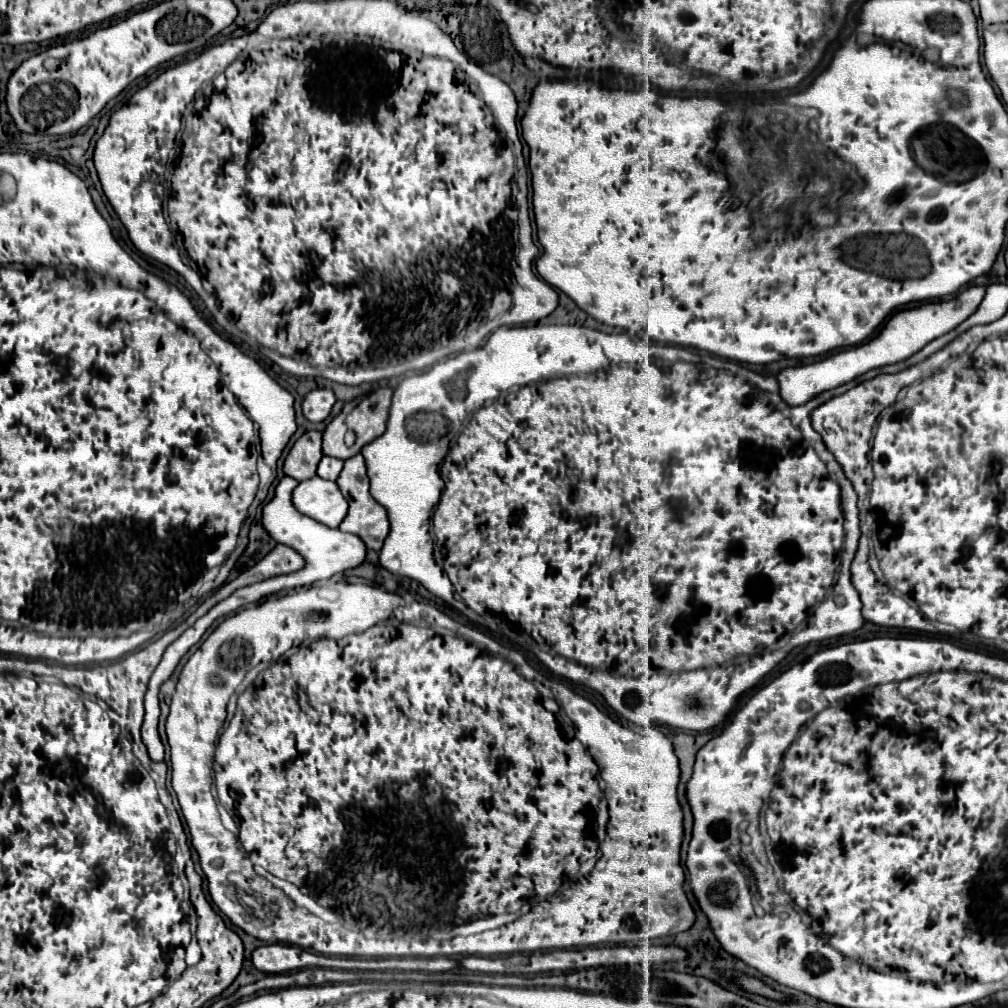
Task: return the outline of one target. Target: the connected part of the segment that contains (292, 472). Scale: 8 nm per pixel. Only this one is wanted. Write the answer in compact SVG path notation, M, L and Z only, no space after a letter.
M318 430L304 432L290 448L290 454L286 456L284 472L286 476L296 478L298 482L308 480L316 476L320 458L322 458L322 432Z

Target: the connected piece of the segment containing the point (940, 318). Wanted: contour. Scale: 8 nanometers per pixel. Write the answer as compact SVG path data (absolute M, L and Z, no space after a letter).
M968 286L966 290L958 292L954 298L950 300L942 300L942 302L926 302L914 308L906 308L896 312L888 324L884 324L884 328L880 330L880 334L874 340L868 340L864 344L834 352L818 362L806 364L806 366L794 366L794 368L784 368L778 372L776 380L780 386L780 396L786 404L790 406L798 406L808 402L810 398L814 398L816 394L836 388L838 384L844 384L872 368L878 366L886 366L886 364L894 364L900 360L910 358L912 354L916 354L918 350L922 350L928 342L932 342L934 338L950 332L952 328L956 328L960 322L964 322L982 302L984 298L984 286Z

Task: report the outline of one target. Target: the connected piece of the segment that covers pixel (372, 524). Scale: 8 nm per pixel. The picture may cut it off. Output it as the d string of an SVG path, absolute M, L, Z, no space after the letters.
M356 454L352 458L348 458L344 462L344 470L340 472L336 484L340 486L344 498L348 500L350 508L348 508L348 514L344 518L344 522L340 524L340 530L342 532L350 532L350 534L356 534L358 538L364 540L366 548L370 550L380 550L390 528L388 528L388 516L386 516L386 510L370 496L370 478L366 474L366 462L364 462L364 456L362 454Z

